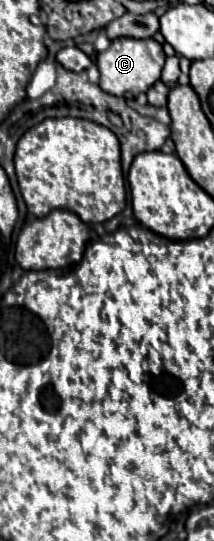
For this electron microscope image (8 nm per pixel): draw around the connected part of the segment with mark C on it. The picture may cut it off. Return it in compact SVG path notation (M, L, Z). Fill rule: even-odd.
M117 38L111 42L111 46L105 52L97 54L97 68L101 72L99 86L113 96L147 92L155 82L161 80L163 64L165 64L165 52L161 44L157 44L153 38L147 40Z

